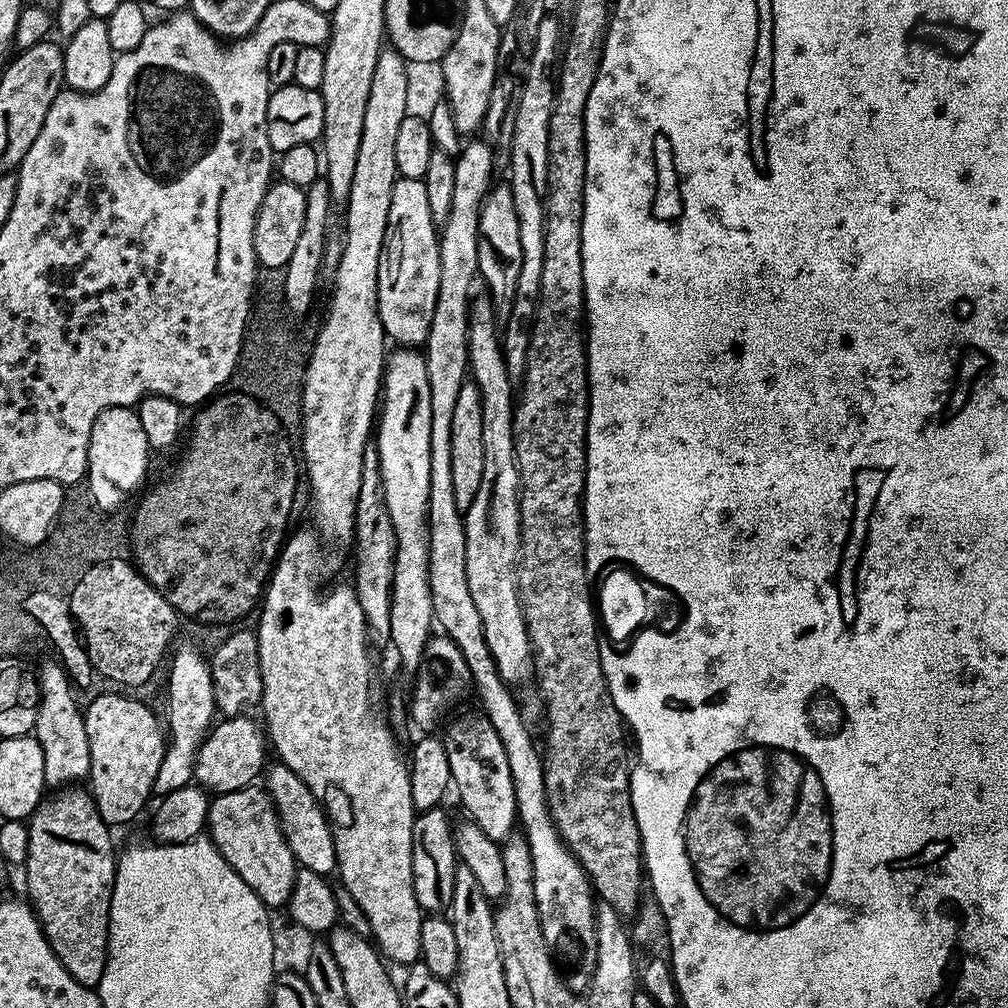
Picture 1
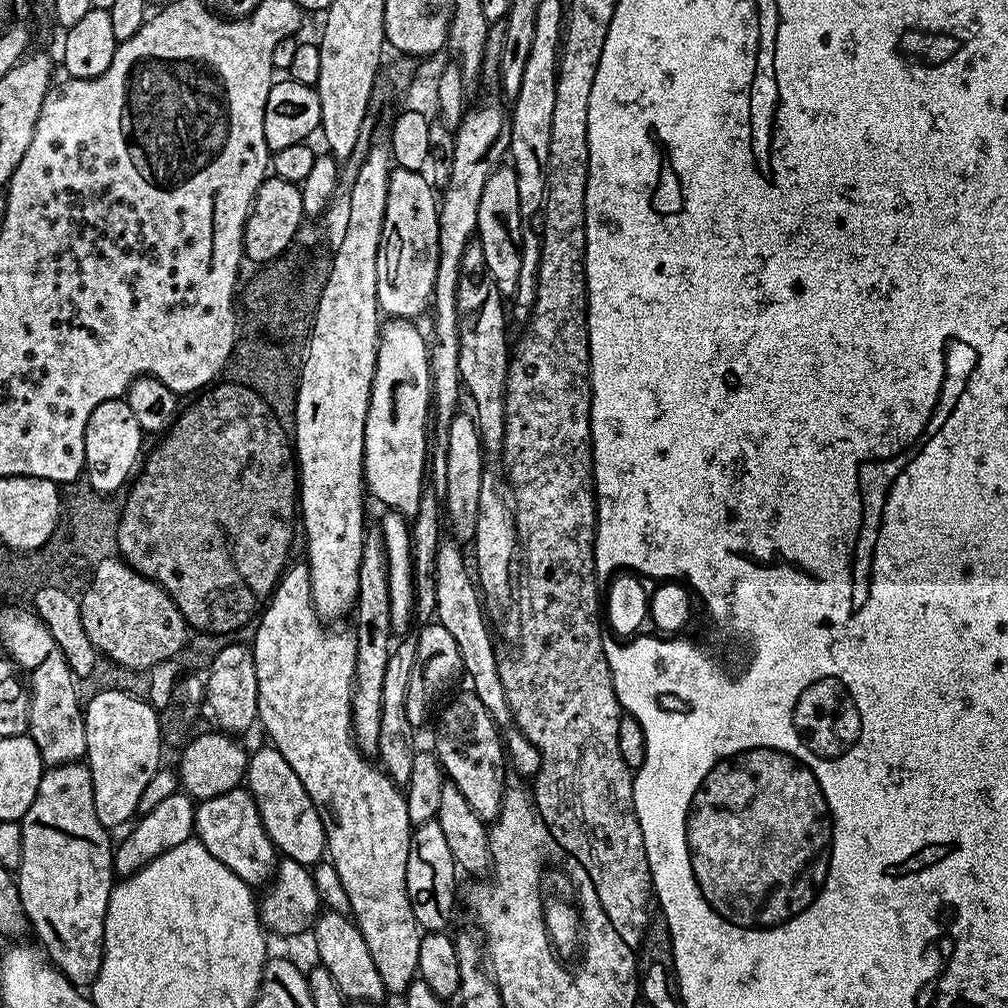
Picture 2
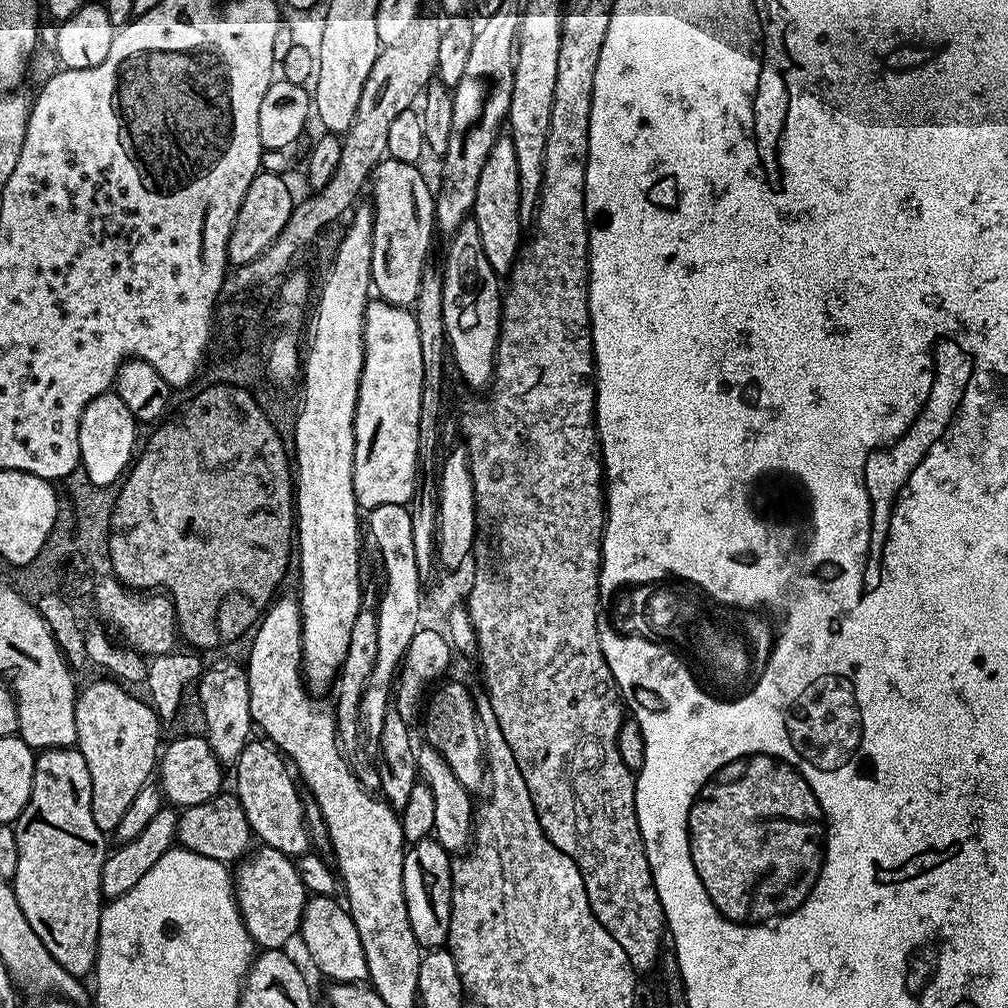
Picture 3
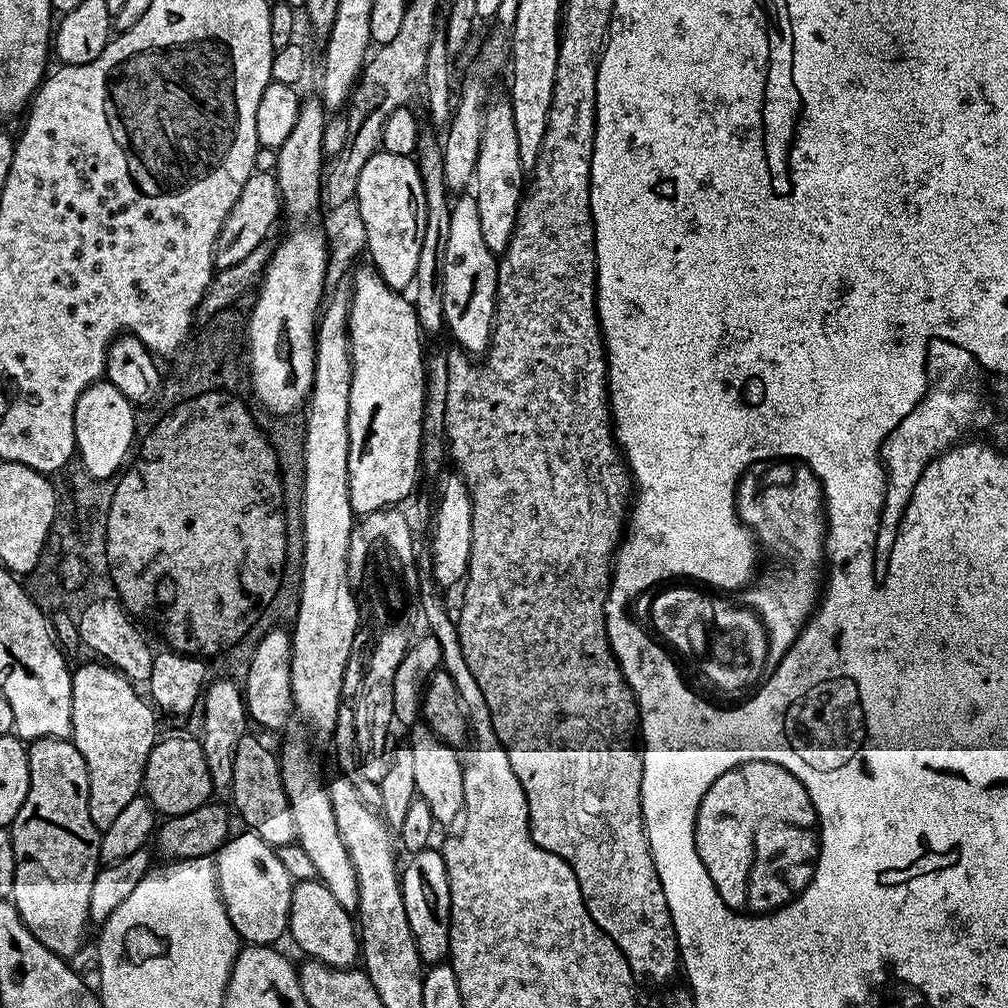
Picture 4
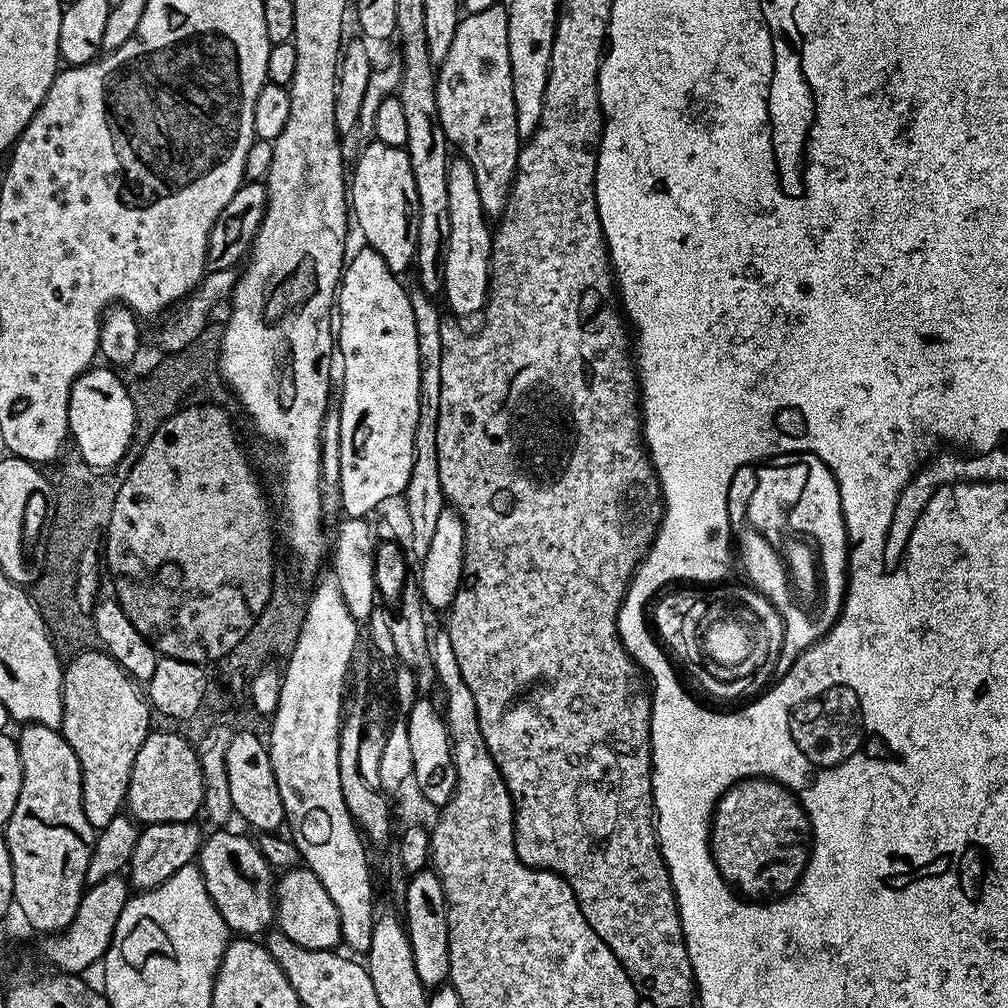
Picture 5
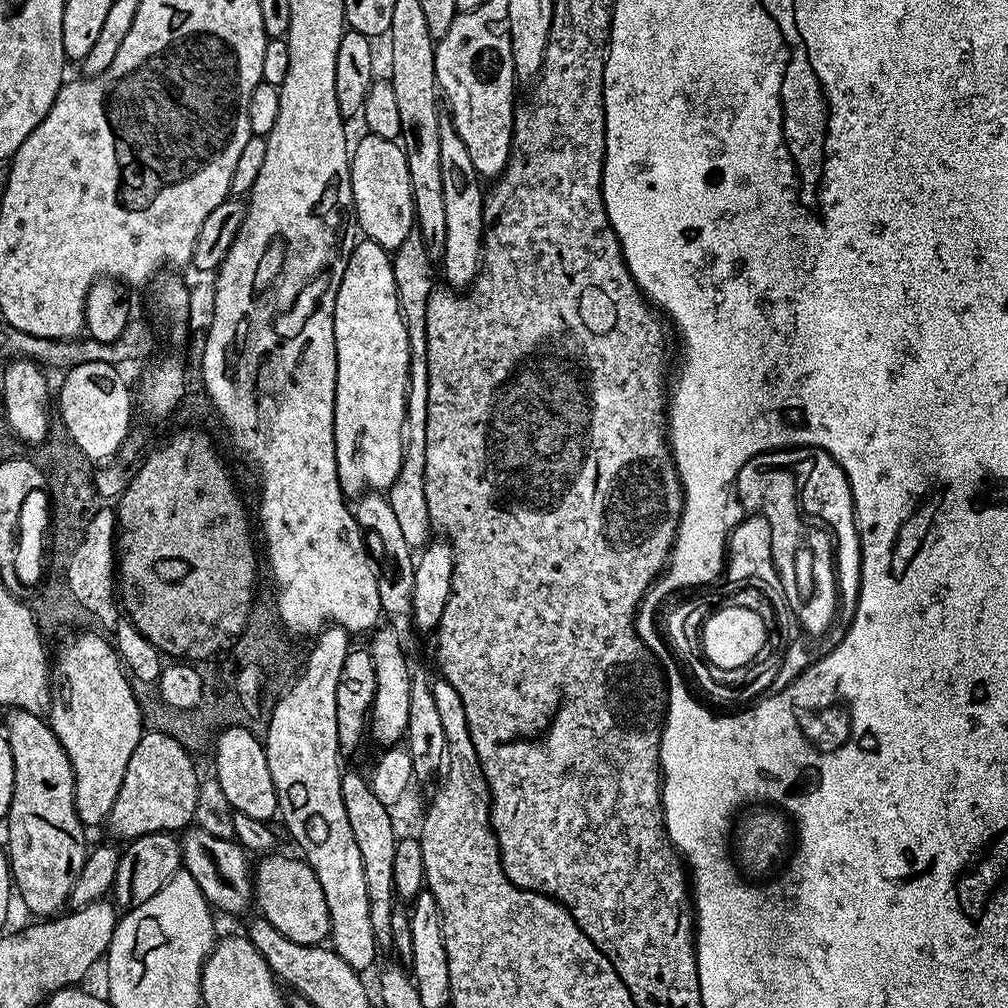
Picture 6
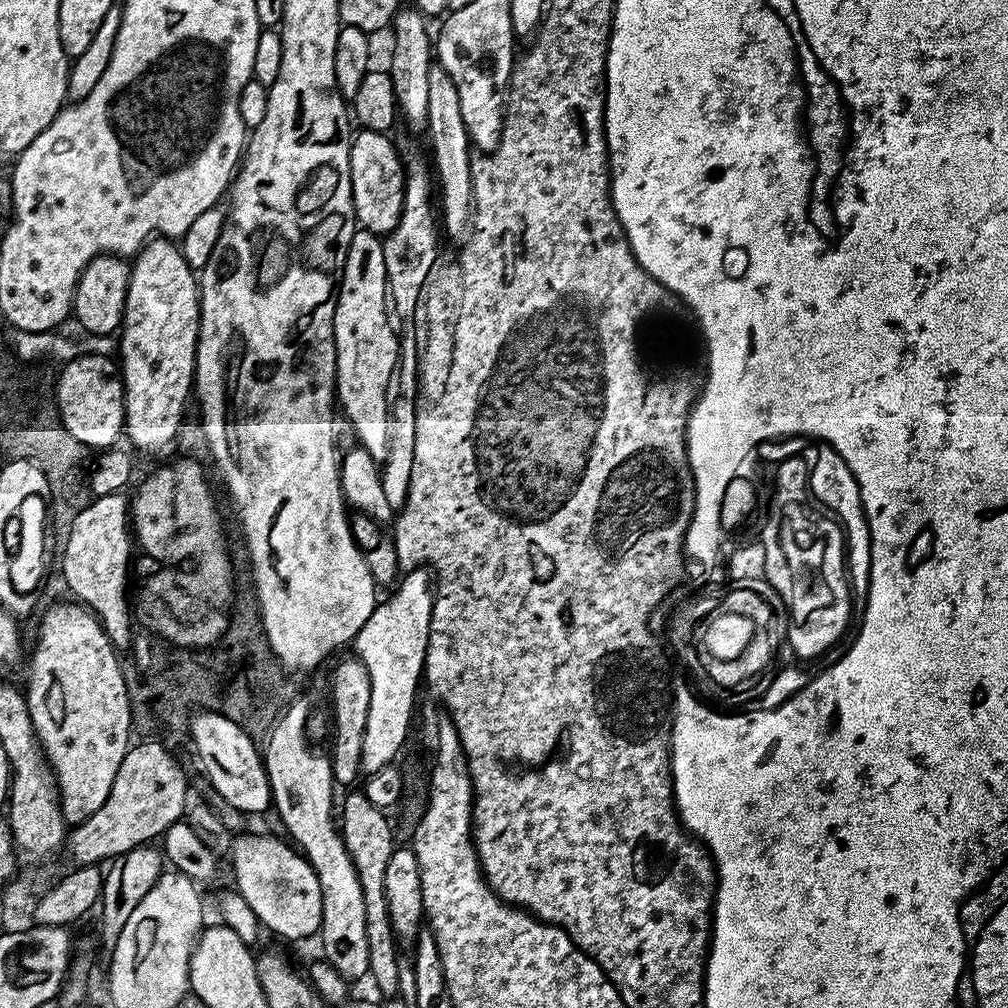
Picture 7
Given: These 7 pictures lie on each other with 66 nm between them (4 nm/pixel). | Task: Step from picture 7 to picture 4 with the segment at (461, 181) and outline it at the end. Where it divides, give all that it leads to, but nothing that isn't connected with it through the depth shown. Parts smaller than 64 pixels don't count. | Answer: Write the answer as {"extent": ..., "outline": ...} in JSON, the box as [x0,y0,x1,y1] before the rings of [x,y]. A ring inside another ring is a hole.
{"extent":[442,194,498,354],"outline":[[[464,194],[457,200],[451,205],[450,235],[446,245],[445,289],[442,299],[444,322],[447,331],[452,331],[453,338],[461,344],[457,345],[465,353],[484,354],[492,342],[496,318],[498,256],[482,239],[482,225],[478,219],[478,202],[475,195]]]}

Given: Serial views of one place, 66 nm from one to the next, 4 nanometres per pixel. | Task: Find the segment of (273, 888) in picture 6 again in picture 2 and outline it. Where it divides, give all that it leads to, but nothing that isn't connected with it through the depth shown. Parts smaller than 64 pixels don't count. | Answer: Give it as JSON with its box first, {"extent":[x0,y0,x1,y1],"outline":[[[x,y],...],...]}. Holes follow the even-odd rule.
{"extent":[311,911,386,1002],"outline":[[[321,911],[311,930],[318,950],[319,963],[330,970],[334,982],[338,982],[340,993],[349,1001],[380,1002],[386,996],[384,983],[378,974],[378,966],[374,966],[374,958],[370,958],[370,949],[366,946],[366,938],[362,938],[360,927],[356,921],[332,912]]]}

